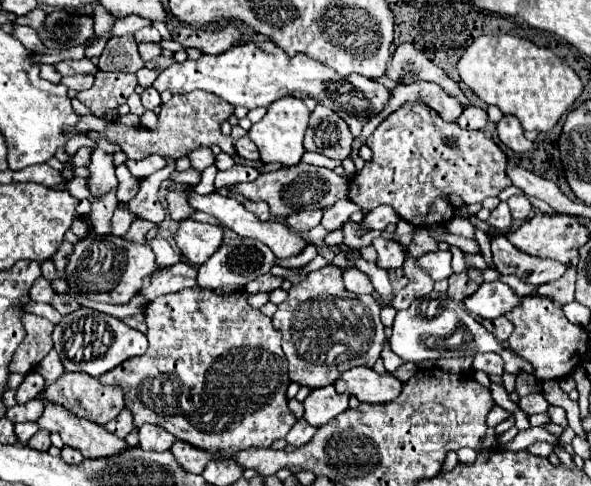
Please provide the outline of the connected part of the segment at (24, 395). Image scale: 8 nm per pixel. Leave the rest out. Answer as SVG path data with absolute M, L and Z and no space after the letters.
M30 371L16 389L16 403L26 403L26 401L38 397L42 389L44 389L42 375L36 373L36 371Z

